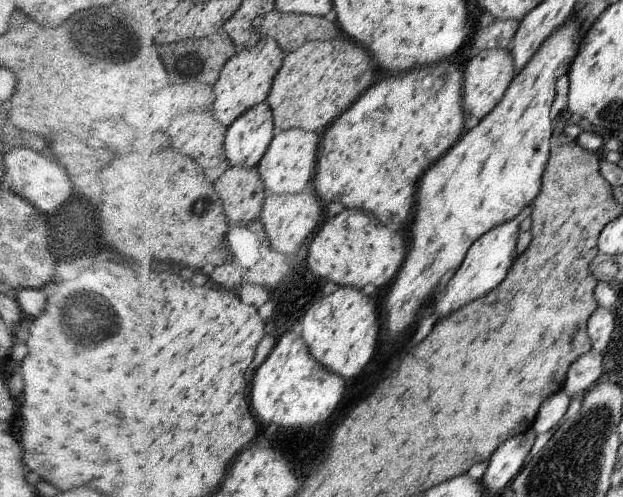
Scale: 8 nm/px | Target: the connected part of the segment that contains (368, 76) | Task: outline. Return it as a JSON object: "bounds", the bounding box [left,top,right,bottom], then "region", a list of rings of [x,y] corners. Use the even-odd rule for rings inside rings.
{"bounds":[268,38,375,132],"region":[[[347,38],[309,41],[299,50],[286,55],[268,98],[273,107],[278,131],[300,128],[326,132],[375,84],[375,62],[363,45]]]}

